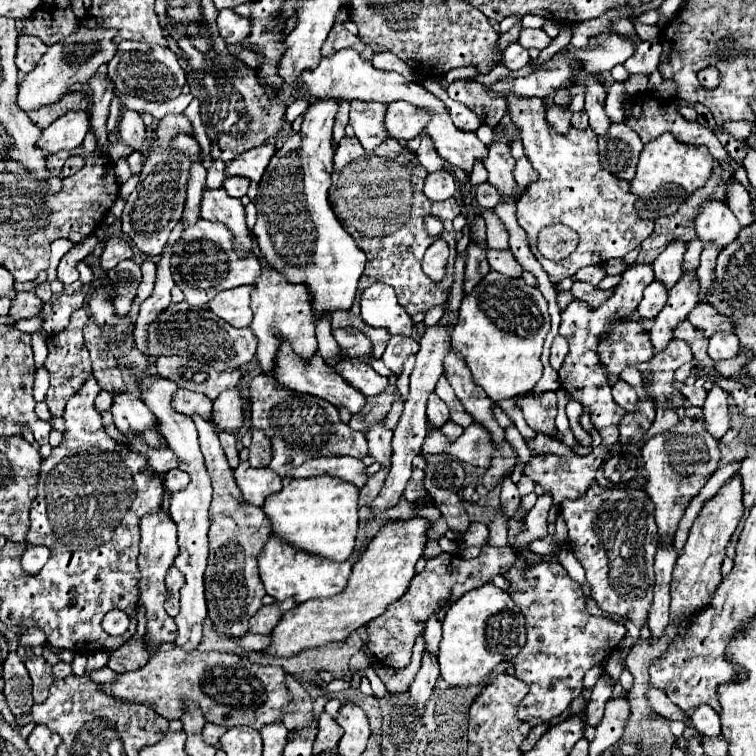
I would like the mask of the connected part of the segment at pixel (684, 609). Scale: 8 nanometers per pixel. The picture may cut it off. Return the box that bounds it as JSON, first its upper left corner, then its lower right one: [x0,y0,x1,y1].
[671,475,743,625]

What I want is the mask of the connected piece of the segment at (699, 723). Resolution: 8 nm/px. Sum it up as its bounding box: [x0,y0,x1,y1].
[691,705,721,737]

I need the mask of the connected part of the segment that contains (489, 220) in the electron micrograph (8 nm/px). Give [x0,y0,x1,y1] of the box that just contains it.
[481,209,509,251]

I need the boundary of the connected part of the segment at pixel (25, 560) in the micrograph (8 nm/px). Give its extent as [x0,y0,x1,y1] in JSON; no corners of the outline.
[21,545,49,575]

